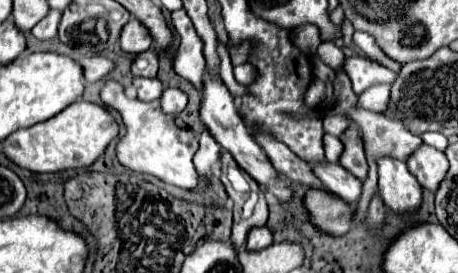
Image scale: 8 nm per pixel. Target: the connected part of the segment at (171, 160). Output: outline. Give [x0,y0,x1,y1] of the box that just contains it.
[100,79,198,189]

